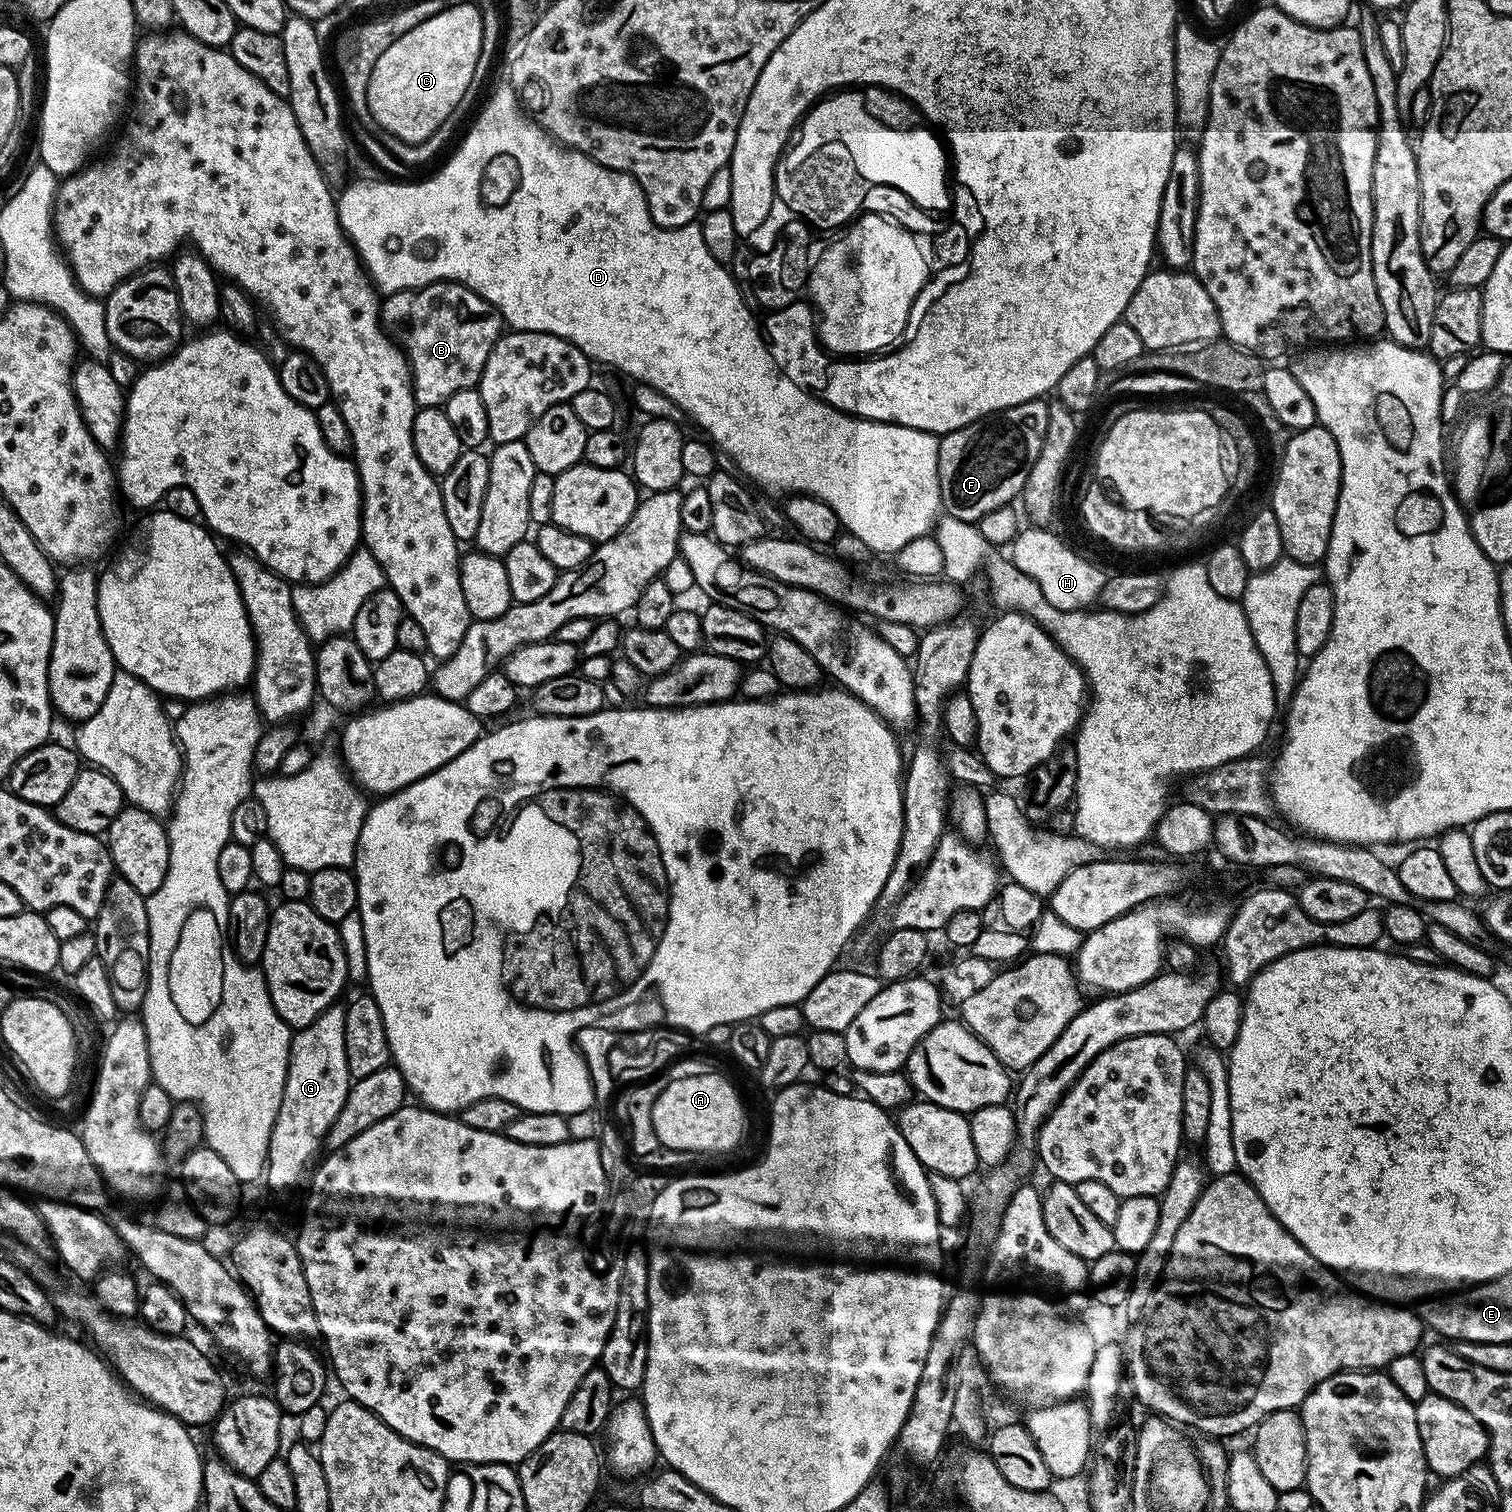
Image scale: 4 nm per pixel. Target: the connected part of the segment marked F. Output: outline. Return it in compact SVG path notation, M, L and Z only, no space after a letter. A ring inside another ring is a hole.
M1043 399L1022 402L1013 408L981 420L970 422L953 432L945 432L939 437L938 478L940 479L940 503L943 511L954 518L962 518L962 522L976 524L990 510L998 510L1002 506L1012 504L1023 493L1024 483L1030 474L1030 466L1038 458L1042 450L1042 442L1046 434L1048 421L1048 405Z

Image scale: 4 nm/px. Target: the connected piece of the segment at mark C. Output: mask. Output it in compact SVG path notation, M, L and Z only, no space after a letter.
M449 3L436 16L416 24L414 30L403 34L398 42L389 46L384 54L374 63L368 86L369 112L375 120L375 127L389 136L397 136L407 144L417 144L430 138L448 116L469 95L470 80L474 78L482 42L484 41L484 13L475 3Z

